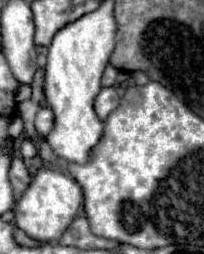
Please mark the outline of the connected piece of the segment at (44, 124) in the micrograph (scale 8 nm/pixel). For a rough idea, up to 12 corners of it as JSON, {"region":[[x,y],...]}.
{"region":[[41,108],[35,116],[35,128],[43,136],[53,128],[53,112]]}

